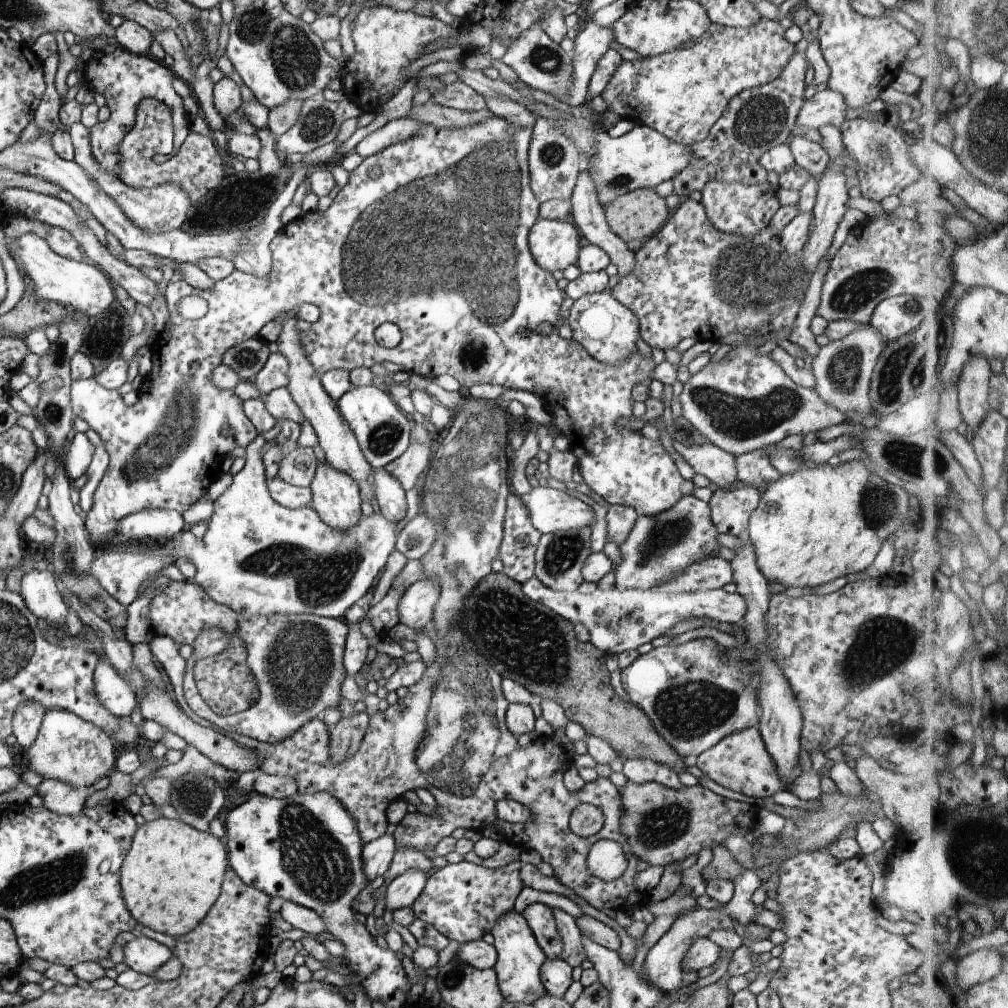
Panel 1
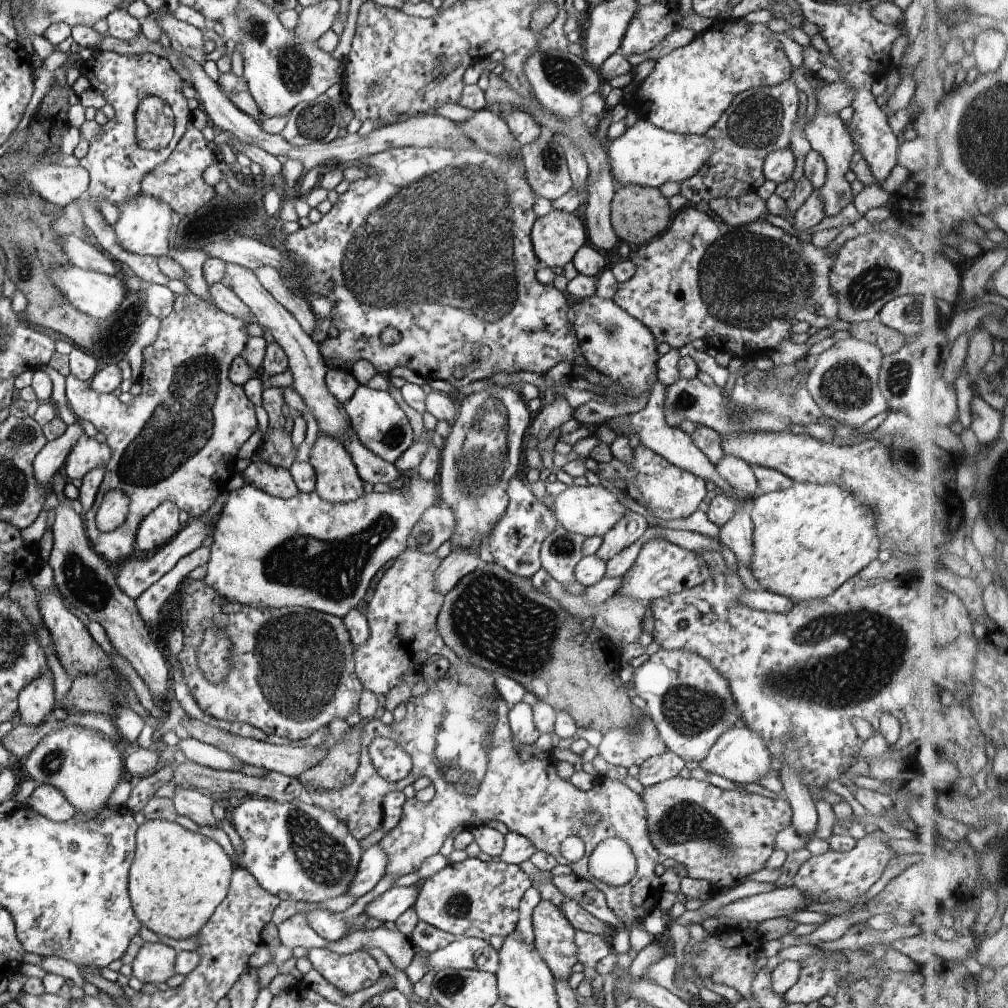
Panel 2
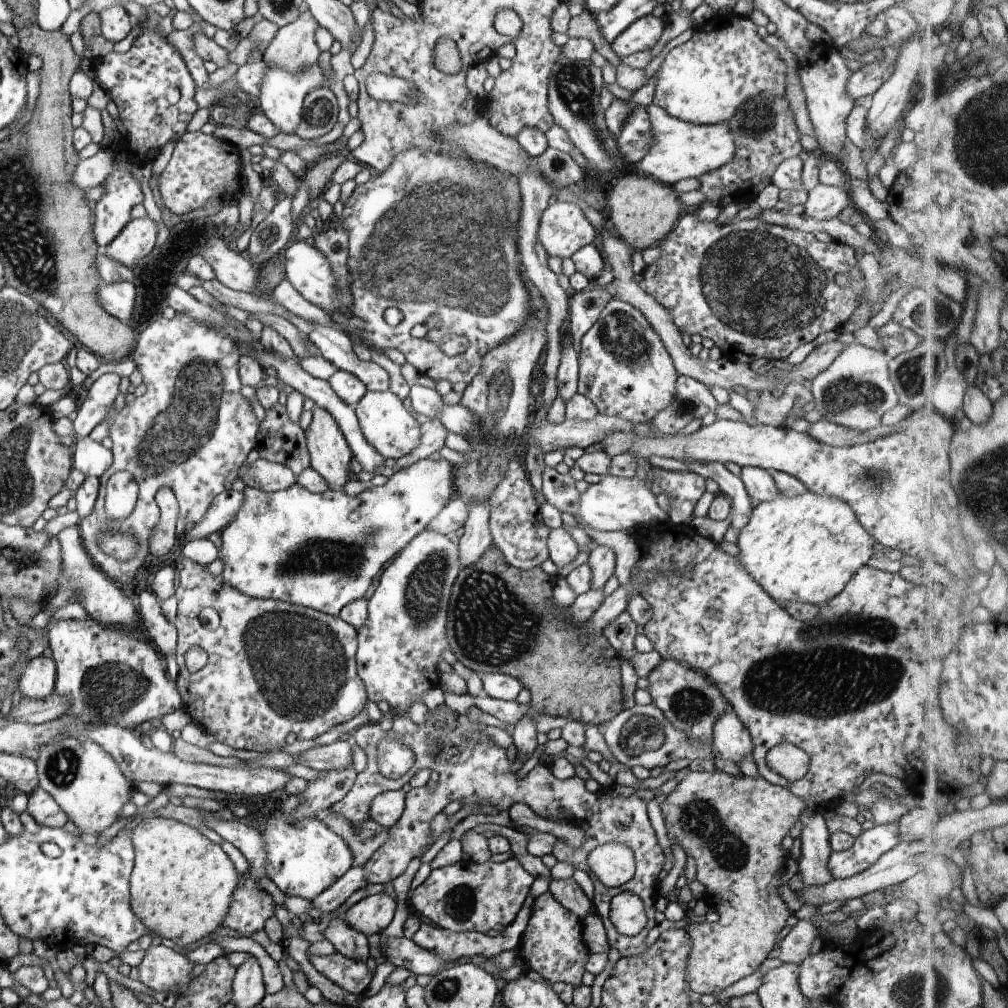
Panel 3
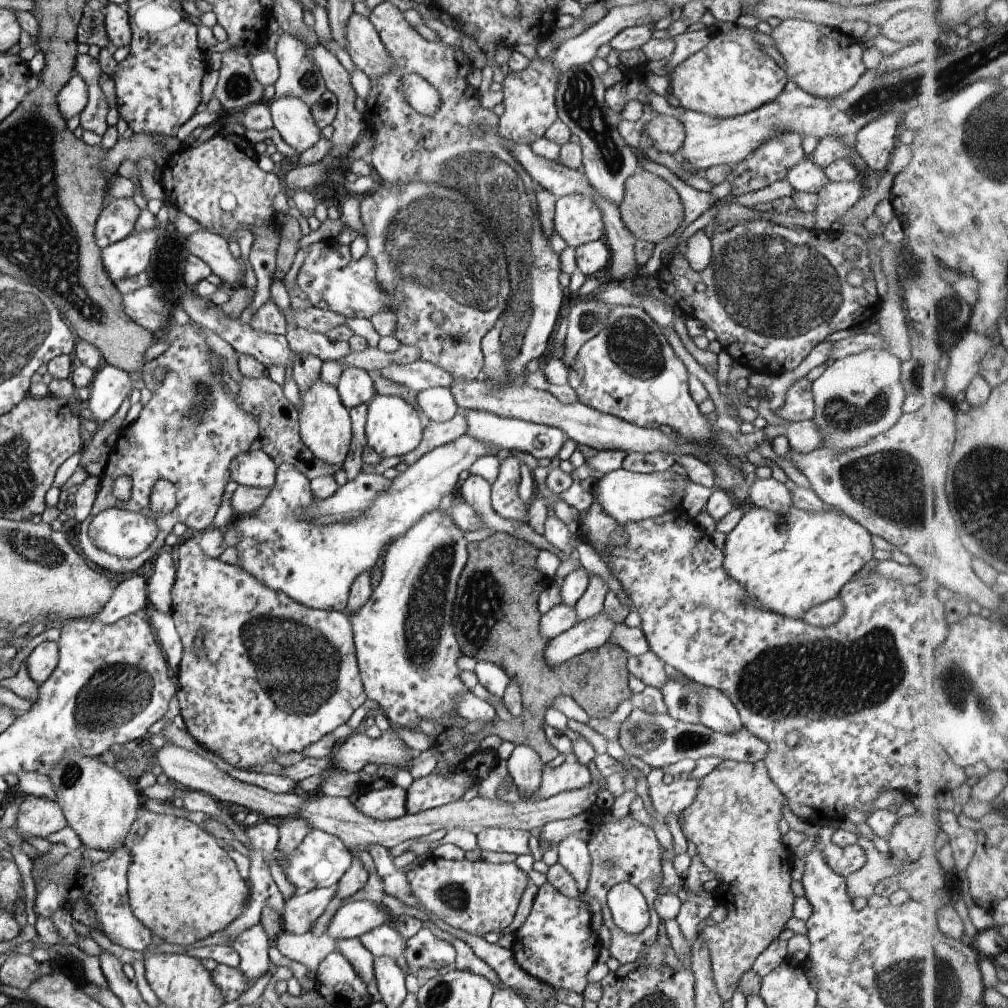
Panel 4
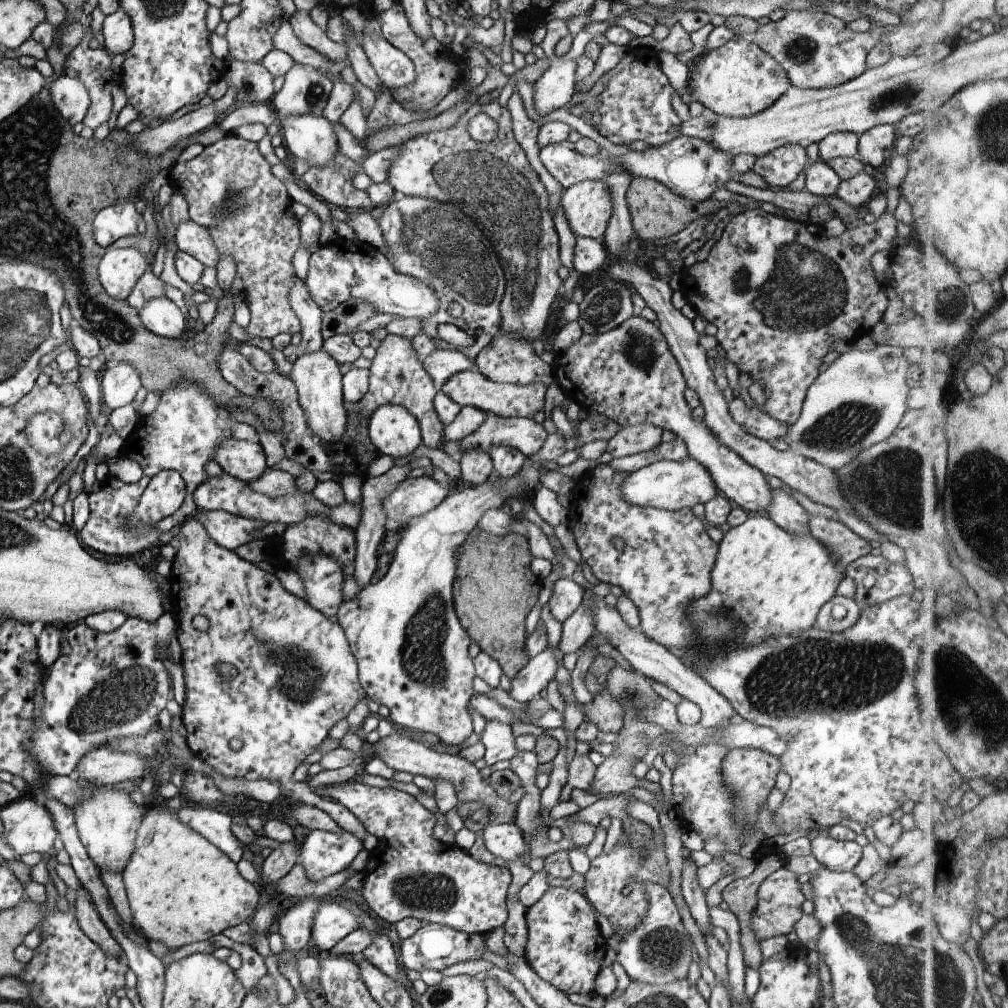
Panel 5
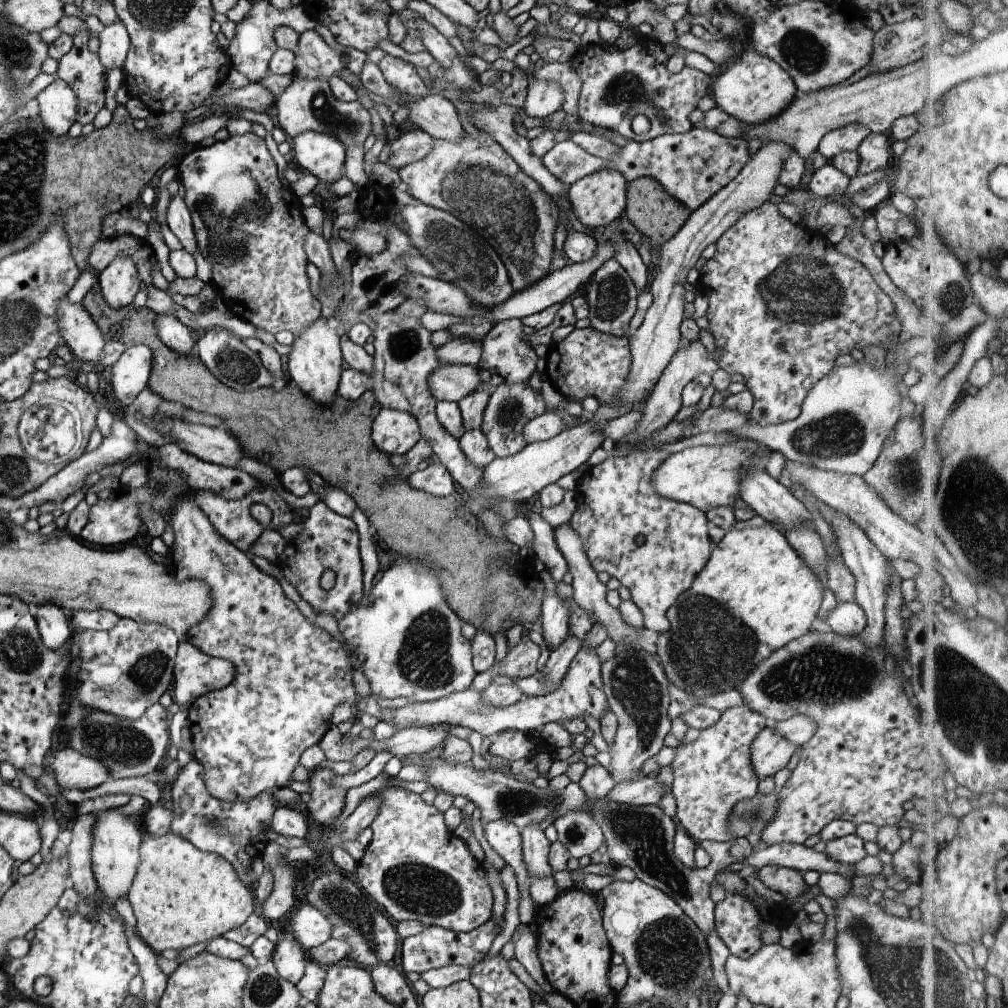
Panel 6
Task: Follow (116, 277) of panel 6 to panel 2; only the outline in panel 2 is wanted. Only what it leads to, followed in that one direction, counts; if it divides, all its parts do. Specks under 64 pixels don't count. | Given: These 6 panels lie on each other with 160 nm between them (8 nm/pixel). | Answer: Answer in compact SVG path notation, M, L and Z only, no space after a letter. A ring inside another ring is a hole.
M144 194L138 195L135 199L117 206L120 209L120 217L114 227L118 246L135 255L154 255L161 257L168 254L167 243L168 231L171 222L175 221L175 213L170 205L154 197L147 197Z

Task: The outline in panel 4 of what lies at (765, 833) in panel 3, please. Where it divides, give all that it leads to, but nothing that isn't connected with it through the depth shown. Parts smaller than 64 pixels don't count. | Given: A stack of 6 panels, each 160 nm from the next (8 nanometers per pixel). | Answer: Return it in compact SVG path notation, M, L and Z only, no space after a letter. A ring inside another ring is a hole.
M724 759L699 784L698 794L691 805L684 809L683 834L696 844L702 862L708 870L716 872L720 890L725 891L726 919L717 926L706 926L700 932L700 938L707 942L711 956L713 979L720 998L730 1000L739 980L746 970L752 968L754 960L768 945L786 929L786 923L793 917L792 904L795 896L792 893L793 852L782 842L778 821L782 814L785 796L781 788L770 778L764 761L738 762Z

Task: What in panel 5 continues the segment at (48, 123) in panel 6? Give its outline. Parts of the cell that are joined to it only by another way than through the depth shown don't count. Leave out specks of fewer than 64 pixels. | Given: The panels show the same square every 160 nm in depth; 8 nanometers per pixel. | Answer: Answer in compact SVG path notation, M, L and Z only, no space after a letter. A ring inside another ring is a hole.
M68 75L56 77L49 86L50 98L59 115L72 126L83 122L90 99L85 86Z

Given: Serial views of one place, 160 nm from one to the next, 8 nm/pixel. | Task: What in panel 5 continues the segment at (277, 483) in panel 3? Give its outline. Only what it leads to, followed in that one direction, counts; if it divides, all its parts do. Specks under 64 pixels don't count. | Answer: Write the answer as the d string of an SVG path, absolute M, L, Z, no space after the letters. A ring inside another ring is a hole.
M224 437L217 442L211 458L221 466L224 473L247 483L266 472L267 460L259 442Z

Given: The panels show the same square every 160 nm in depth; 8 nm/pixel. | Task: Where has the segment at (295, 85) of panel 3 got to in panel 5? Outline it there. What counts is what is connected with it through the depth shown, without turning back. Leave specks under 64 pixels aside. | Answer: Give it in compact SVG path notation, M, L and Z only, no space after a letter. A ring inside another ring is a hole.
M288 115L280 120L283 144L296 158L306 160L311 167L330 165L340 150L333 123L326 117Z

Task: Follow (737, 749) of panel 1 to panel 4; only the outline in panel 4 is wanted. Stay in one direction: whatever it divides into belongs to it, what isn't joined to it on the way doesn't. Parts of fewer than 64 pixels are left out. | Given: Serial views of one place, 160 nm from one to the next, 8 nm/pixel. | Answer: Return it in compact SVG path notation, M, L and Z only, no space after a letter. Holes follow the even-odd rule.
M700 683L693 687L701 695L699 700L699 722L712 730L722 733L735 733L743 727L739 710L725 693L710 690Z

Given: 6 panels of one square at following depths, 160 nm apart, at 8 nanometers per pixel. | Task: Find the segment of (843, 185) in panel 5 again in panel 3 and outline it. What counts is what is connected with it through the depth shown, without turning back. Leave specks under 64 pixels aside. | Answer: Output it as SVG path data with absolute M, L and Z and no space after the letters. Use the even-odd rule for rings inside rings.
M818 183L807 194L804 216L816 220L832 220L851 205L849 187Z

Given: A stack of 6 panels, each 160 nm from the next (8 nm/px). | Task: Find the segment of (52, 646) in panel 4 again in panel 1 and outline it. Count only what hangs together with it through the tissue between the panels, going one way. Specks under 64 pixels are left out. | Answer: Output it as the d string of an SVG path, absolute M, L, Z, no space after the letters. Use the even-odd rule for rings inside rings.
M25 700L13 714L13 734L24 751L37 740L45 712L46 708L39 702Z

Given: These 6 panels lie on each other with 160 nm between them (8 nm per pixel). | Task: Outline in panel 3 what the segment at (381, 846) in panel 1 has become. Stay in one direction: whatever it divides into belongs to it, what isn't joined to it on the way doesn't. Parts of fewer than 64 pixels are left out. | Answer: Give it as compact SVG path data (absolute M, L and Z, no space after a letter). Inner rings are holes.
M352 867L343 877L340 877L333 885L330 885L328 889L321 892L310 902L323 914L334 912L354 894L355 890L362 887L362 880L364 879L363 867Z

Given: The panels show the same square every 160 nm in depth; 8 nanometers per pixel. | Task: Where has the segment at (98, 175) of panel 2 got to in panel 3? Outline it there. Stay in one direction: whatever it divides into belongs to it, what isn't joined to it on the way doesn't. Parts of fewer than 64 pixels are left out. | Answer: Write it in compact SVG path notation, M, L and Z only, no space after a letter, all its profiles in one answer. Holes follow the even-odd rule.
M154 20L140 24L143 26L141 35L125 53L112 50L94 60L98 80L110 90L126 132L125 138L120 138L106 151L113 155L126 153L133 164L150 159L152 152L170 141L179 140L188 131L188 123L199 109L195 101L198 91L195 80L180 51L165 34L155 30L157 24ZM116 158L112 172L102 184L106 193L94 208L93 233L100 248L108 246L131 221L132 208L142 202L144 195L134 176L120 168Z

